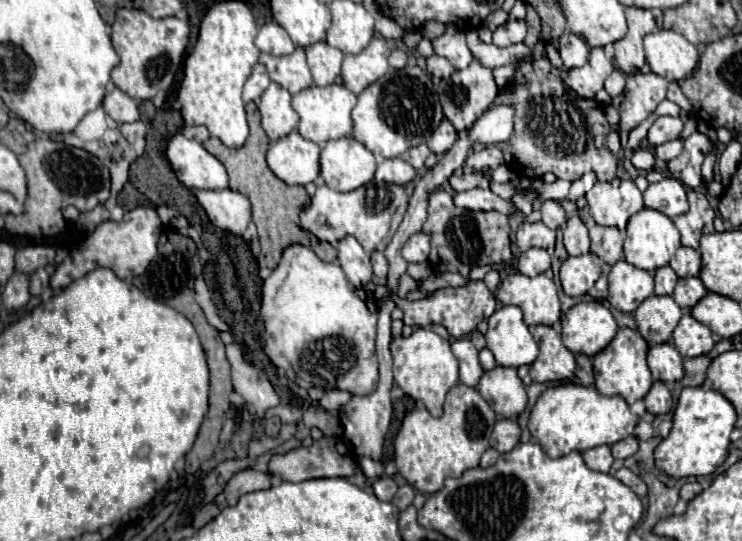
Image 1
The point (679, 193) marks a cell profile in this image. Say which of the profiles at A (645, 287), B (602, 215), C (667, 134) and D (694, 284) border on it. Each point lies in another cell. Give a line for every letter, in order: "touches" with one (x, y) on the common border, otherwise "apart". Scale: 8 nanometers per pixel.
A: apart
B: touches (643, 200)
C: apart
D: apart

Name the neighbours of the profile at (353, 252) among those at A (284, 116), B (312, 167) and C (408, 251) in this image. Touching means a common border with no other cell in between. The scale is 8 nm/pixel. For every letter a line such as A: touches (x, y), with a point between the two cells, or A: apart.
A: apart
B: apart
C: apart

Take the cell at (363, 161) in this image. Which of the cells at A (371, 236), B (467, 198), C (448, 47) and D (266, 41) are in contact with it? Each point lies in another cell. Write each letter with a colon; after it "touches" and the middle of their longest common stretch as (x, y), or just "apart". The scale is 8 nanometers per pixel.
A: touches (342, 191)
B: apart
C: apart
D: apart

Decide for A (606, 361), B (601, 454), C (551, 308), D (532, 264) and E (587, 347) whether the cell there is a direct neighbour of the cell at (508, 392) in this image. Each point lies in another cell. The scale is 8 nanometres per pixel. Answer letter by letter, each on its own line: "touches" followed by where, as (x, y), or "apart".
A: apart
B: apart
C: apart
D: apart
E: apart

